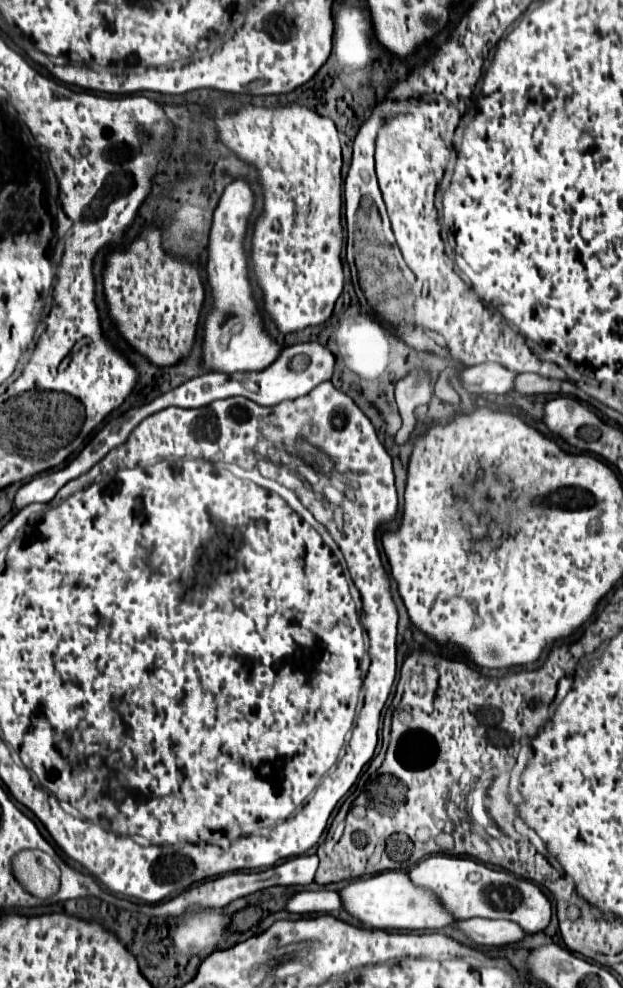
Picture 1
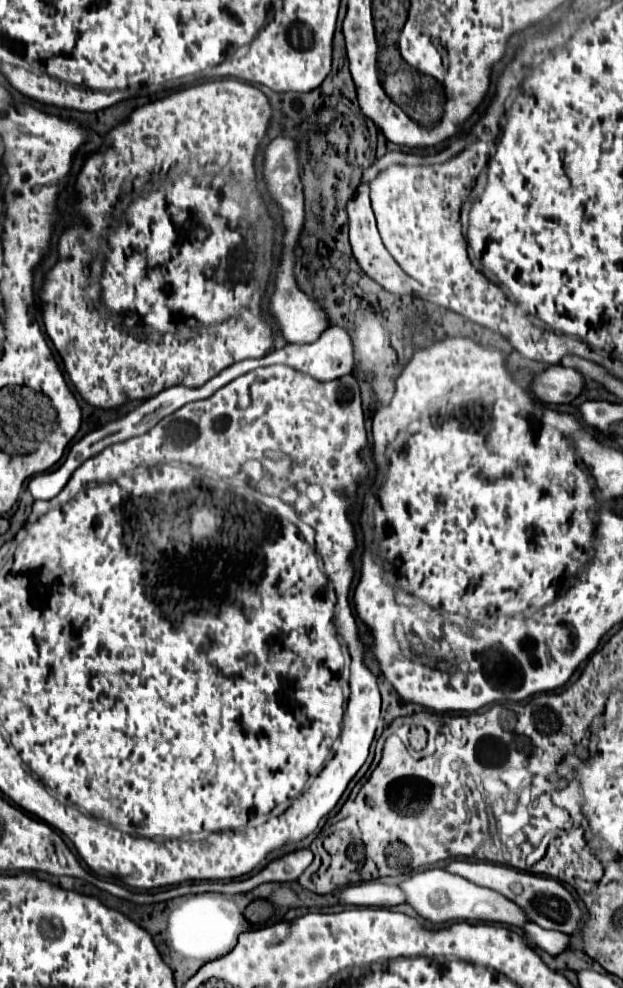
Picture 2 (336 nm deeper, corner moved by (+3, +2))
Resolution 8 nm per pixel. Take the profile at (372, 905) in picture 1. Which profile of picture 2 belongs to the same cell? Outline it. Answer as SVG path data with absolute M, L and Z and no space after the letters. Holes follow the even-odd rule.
M426 869L412 873L406 881L398 885L404 895L406 903L426 921L434 925L442 925L448 921L488 921L488 923L506 923L506 925L522 925L522 921L528 921L522 917L522 911L500 893L494 893L490 889L482 889L458 875L446 873L444 869Z

